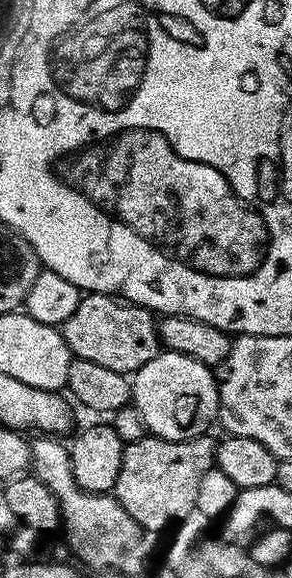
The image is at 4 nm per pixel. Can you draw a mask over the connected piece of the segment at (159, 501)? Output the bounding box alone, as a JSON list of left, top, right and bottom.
[112,436,216,532]

